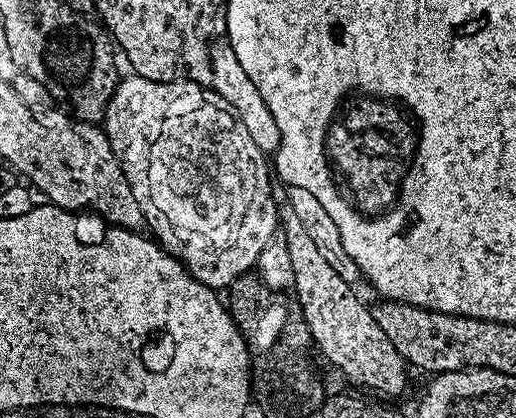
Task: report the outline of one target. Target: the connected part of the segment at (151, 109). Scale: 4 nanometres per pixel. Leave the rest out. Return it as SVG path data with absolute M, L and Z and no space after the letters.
M129 75L126 81L125 78L118 80L107 101L103 114L105 136L108 137L111 147L115 151L115 155L121 161L121 166L127 175L127 179L135 191L135 197L139 199L141 210L145 212L146 218L150 222L154 221L155 224L162 226L166 224L165 216L163 215L163 211L159 211L159 203L155 200L155 195L149 186L149 149L155 147L157 132L163 127L167 111L171 111L171 103L175 103L175 99L179 99L179 95L185 92L186 88L186 82L182 80L152 81L151 79L143 79L136 75Z

